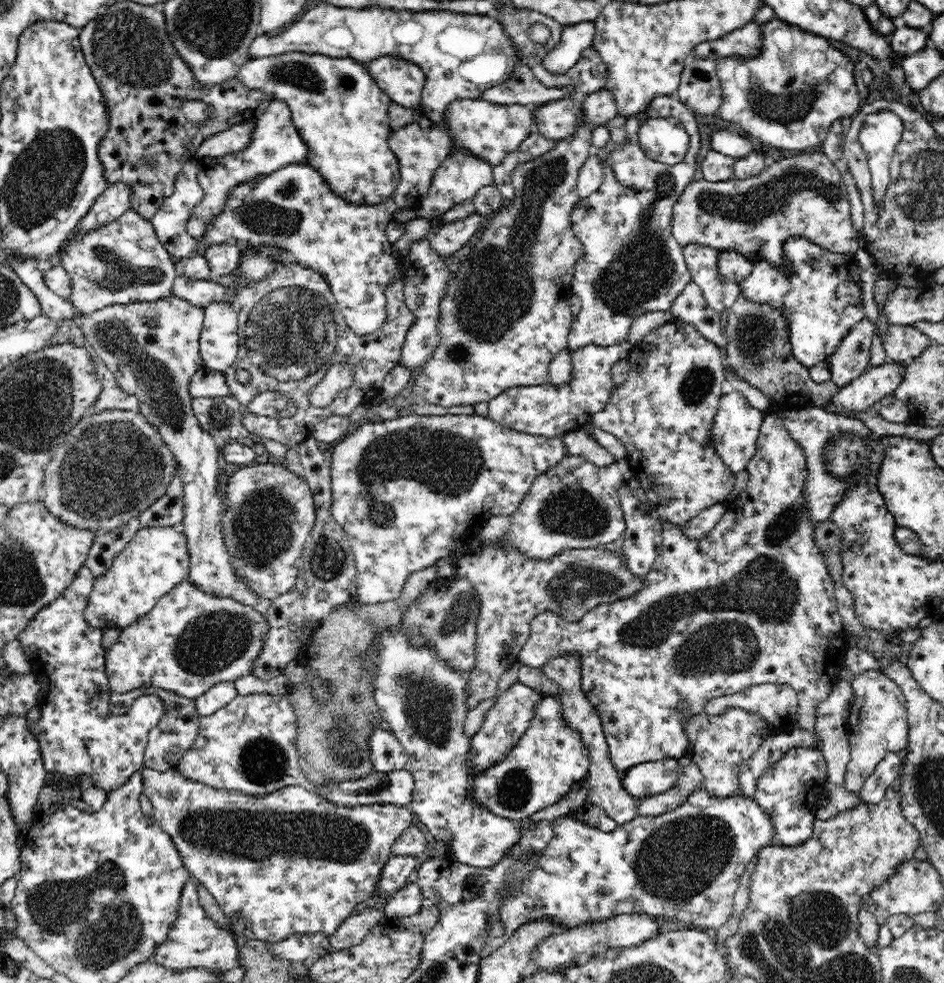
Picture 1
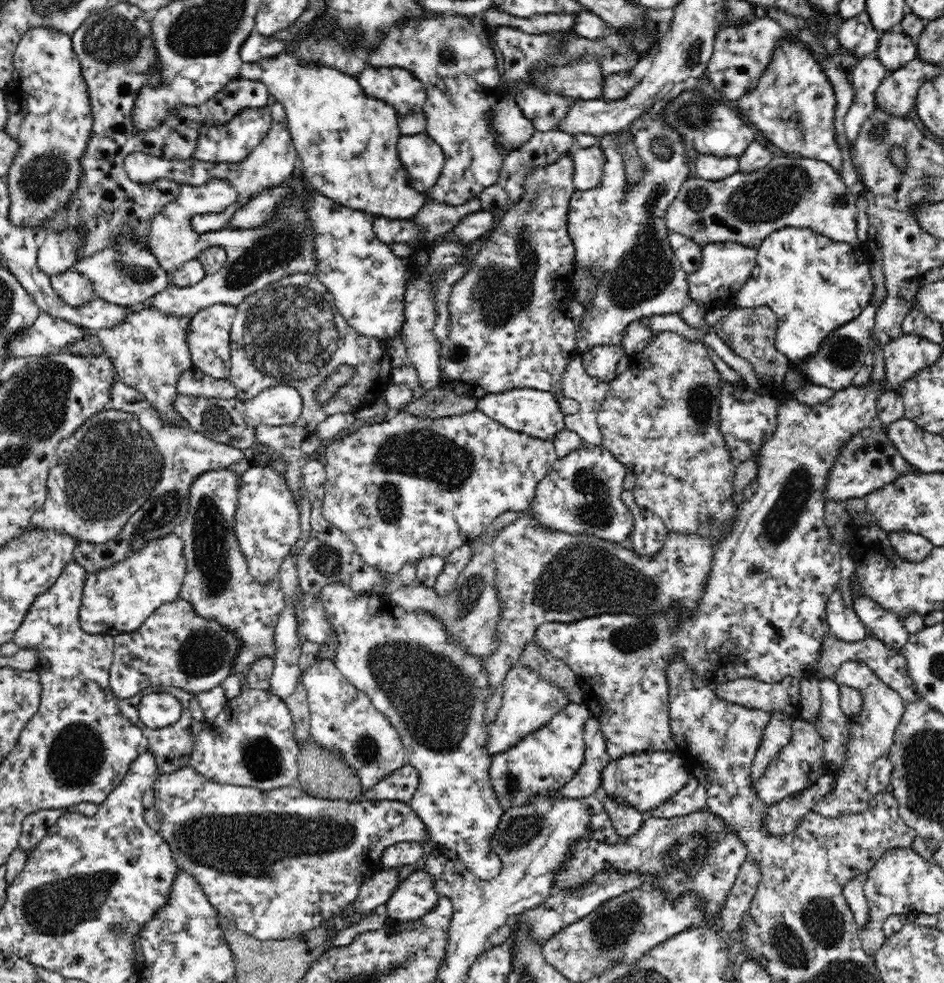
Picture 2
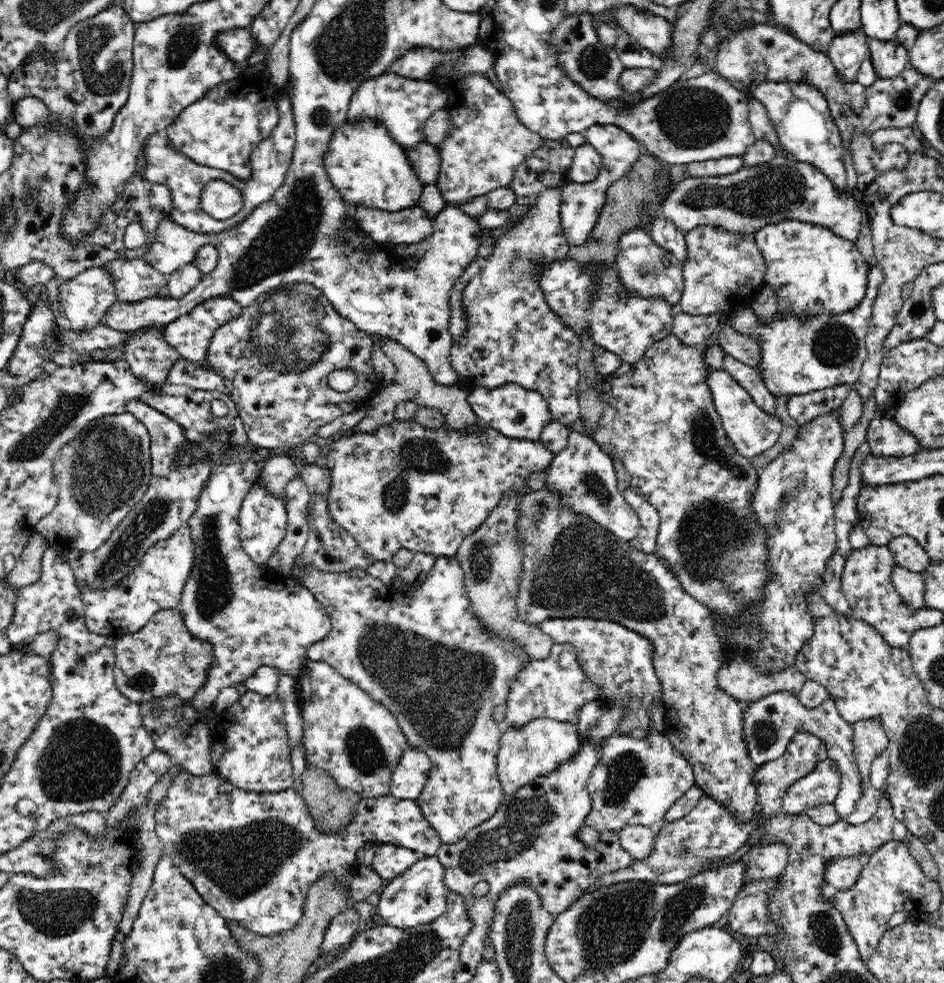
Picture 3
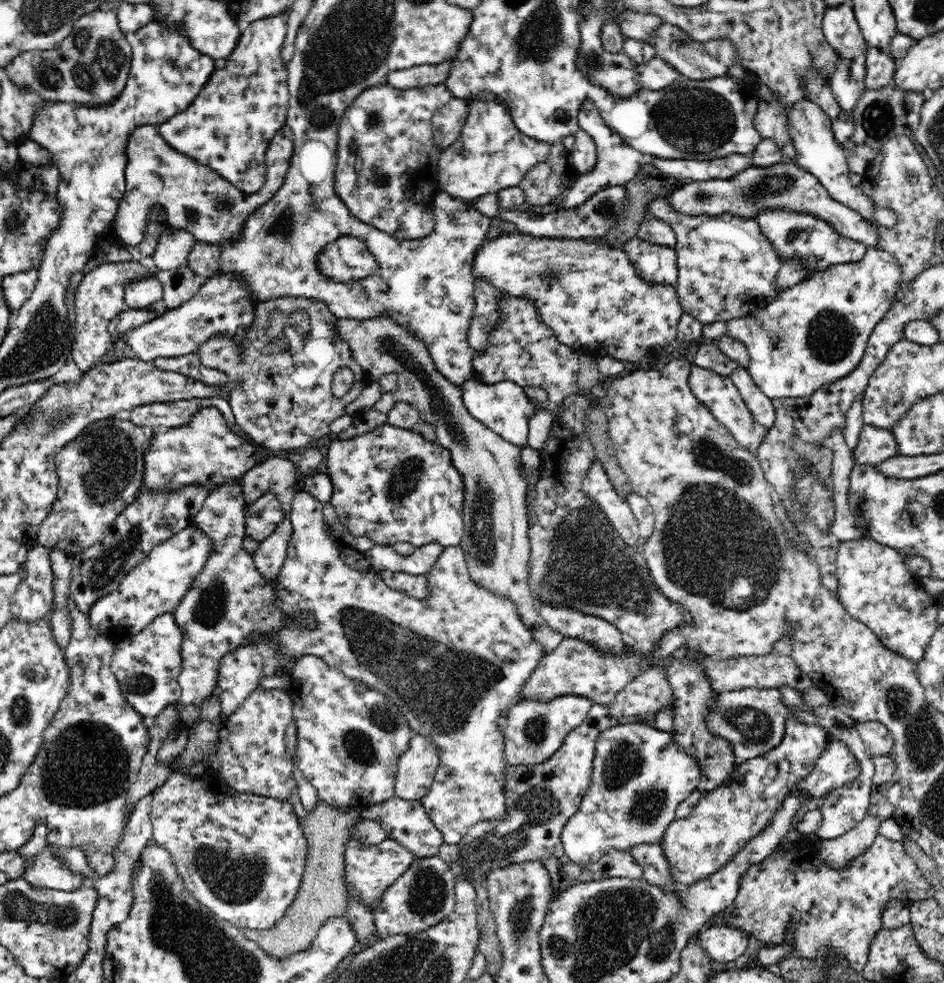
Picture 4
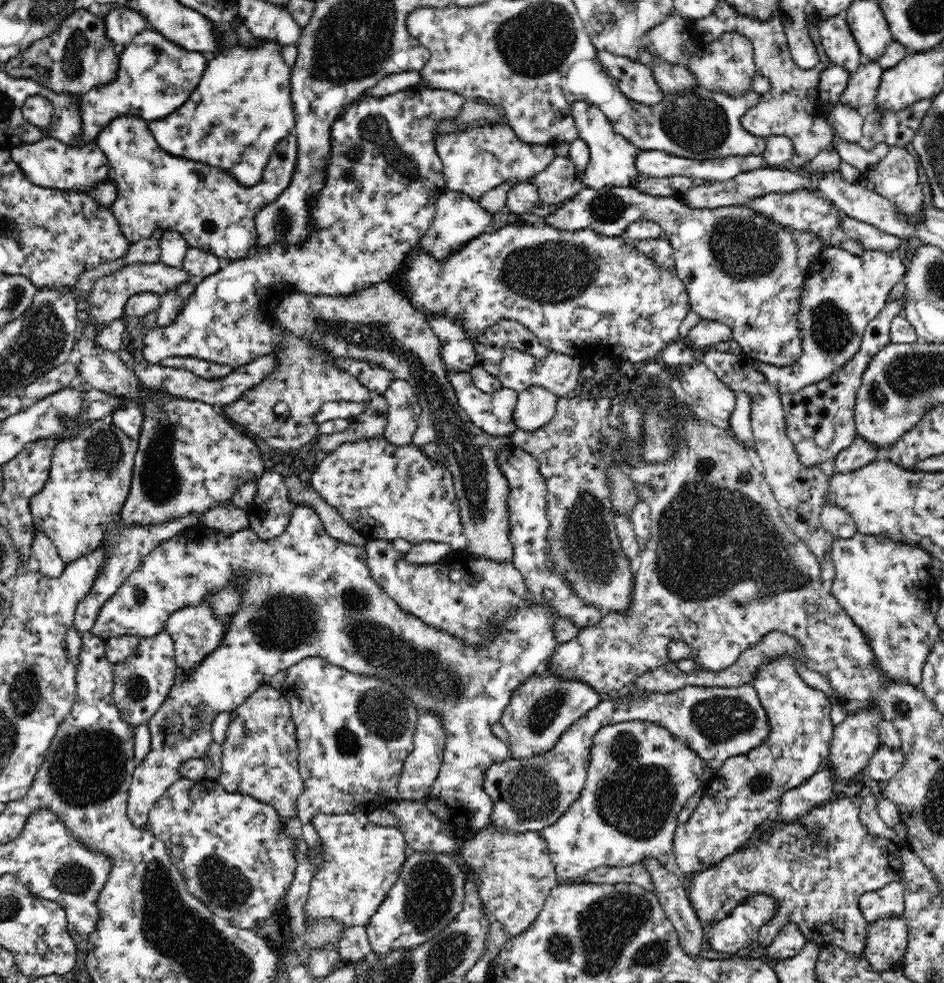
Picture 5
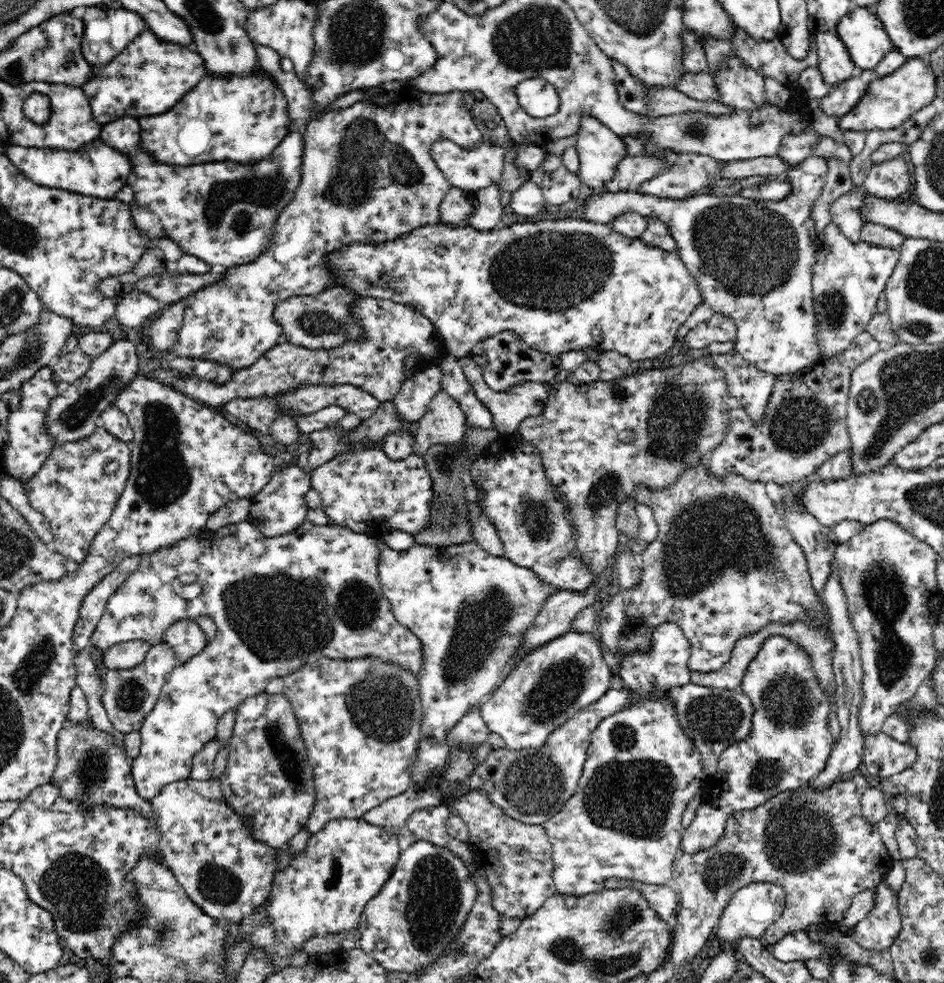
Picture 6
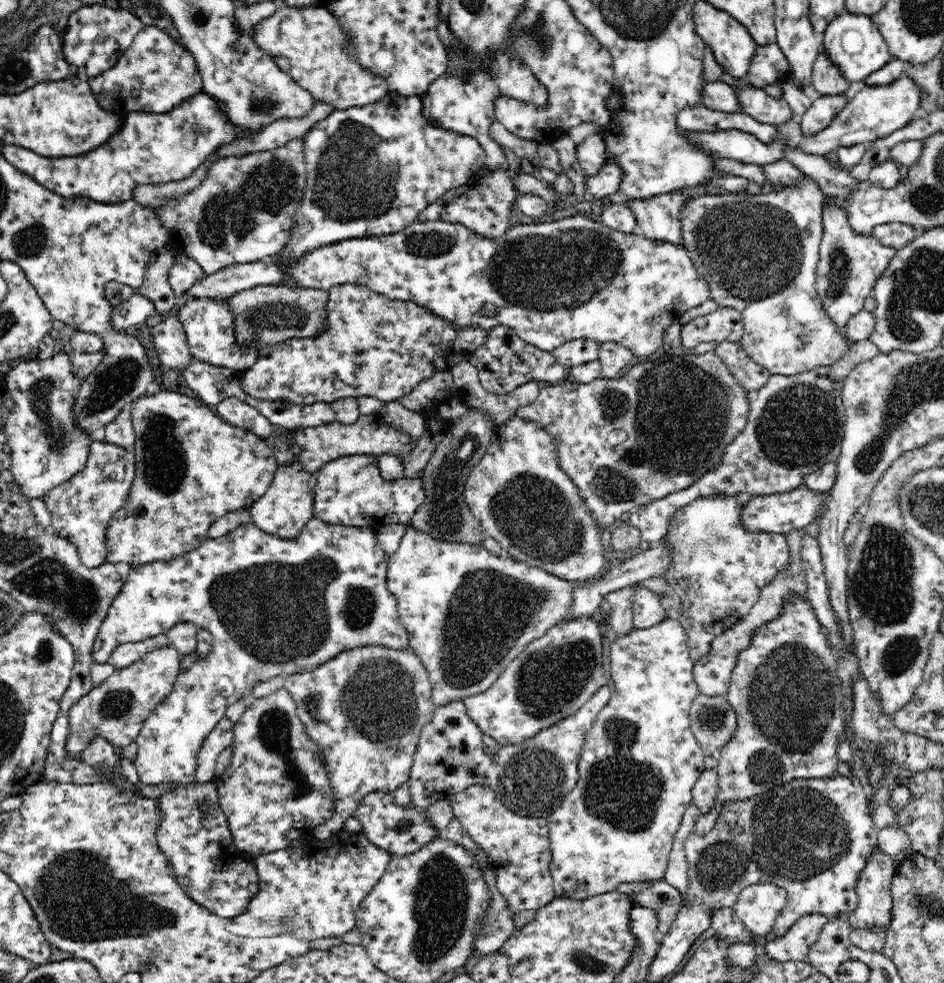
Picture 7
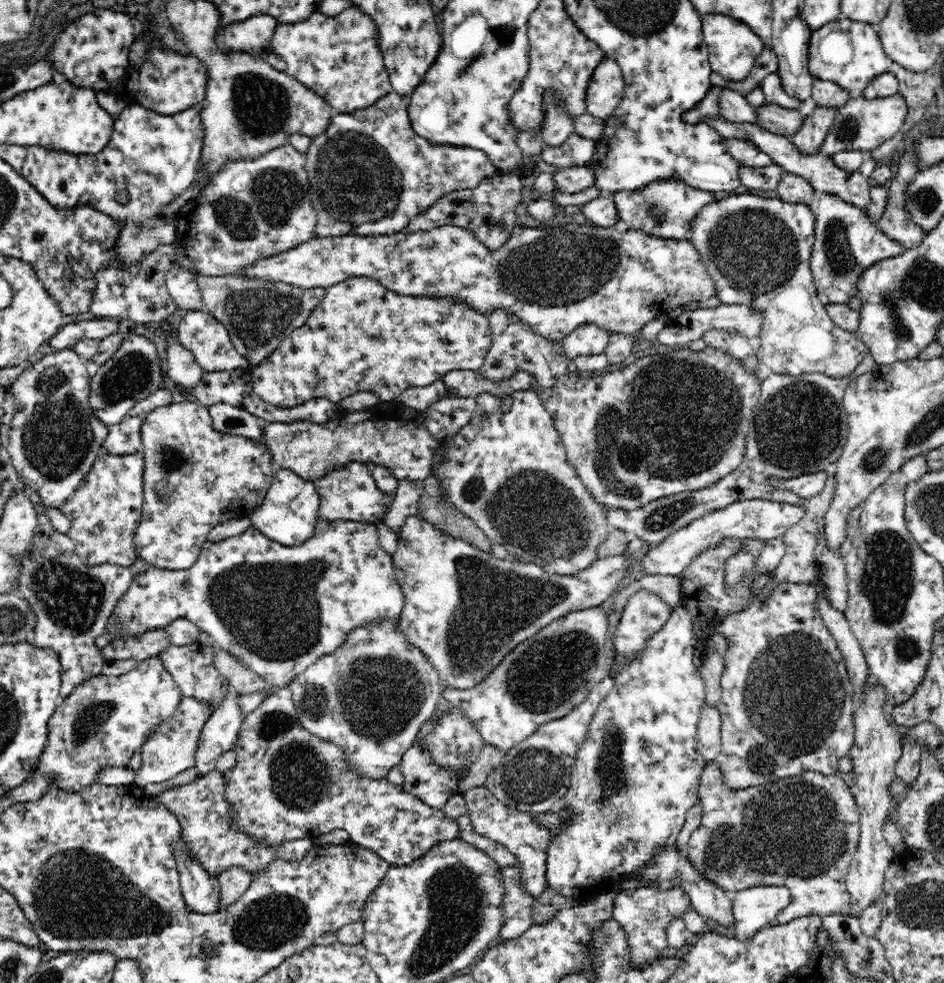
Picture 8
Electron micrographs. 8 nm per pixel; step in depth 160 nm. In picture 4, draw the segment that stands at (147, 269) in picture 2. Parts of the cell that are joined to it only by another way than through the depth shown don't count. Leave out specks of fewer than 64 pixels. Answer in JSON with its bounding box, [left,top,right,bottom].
[125,276,163,310]

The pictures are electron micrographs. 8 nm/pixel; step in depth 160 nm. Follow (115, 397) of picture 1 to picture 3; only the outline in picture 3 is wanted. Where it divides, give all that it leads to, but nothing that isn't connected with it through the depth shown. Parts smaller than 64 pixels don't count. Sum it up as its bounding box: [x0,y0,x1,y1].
[66,398,212,590]

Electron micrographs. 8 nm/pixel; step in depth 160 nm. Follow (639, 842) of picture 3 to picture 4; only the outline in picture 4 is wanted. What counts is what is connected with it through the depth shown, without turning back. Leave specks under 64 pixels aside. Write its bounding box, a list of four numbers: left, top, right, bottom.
[631,843,681,891]

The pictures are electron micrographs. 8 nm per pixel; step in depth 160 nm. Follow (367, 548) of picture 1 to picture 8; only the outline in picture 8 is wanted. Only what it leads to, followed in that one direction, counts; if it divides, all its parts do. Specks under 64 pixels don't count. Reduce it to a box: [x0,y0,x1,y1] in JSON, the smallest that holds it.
[315,462,394,524]

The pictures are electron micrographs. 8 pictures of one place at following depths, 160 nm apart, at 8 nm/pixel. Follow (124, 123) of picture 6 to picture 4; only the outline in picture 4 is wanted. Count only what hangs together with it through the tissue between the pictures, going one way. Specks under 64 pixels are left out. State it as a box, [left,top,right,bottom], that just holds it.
[109,124,294,247]

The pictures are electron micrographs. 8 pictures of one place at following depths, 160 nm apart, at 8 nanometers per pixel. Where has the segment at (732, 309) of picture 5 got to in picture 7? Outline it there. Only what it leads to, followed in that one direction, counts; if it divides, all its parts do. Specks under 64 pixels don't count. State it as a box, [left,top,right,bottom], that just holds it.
[681,176,851,376]

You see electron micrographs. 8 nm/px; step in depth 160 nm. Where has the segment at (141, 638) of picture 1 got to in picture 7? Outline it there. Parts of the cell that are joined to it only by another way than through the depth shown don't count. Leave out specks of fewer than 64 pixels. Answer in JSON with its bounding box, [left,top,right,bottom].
[67,646,179,756]

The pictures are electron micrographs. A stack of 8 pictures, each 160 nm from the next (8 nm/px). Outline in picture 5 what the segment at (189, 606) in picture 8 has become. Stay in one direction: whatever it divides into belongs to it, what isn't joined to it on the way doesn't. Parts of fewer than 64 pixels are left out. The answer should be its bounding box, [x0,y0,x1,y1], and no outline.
[91,505,560,847]

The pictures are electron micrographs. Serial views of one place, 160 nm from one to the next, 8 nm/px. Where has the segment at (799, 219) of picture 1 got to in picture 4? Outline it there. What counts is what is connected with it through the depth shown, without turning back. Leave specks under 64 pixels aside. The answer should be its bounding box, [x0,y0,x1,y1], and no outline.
[667,163,880,249]

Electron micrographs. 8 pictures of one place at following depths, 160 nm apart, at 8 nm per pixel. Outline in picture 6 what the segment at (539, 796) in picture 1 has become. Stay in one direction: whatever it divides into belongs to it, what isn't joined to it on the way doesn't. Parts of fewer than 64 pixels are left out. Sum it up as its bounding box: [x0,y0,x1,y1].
[478,629,612,752]

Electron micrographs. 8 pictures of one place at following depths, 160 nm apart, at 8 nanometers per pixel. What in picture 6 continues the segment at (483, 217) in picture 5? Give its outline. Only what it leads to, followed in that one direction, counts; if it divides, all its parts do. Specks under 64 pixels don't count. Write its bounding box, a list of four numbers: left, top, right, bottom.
[440,187,474,226]

